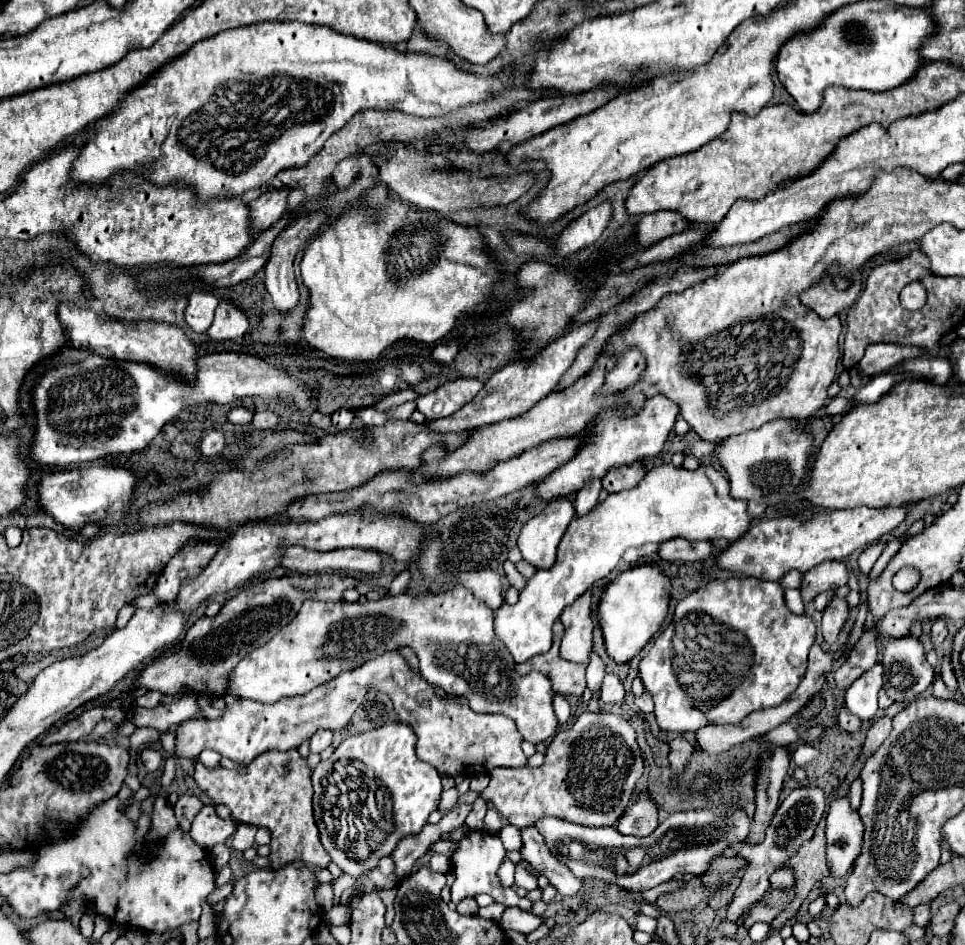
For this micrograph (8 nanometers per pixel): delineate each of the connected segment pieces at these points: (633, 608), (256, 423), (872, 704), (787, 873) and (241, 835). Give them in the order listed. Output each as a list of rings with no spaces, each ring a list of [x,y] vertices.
[[[654,563],[636,565],[628,571],[622,571],[614,581],[606,585],[606,591],[598,605],[598,619],[602,625],[606,651],[616,663],[626,663],[632,657],[636,657],[648,643],[648,639],[660,629],[668,613],[670,593],[670,579]]]
[[[262,411],[262,413],[254,413],[250,427],[252,429],[274,429],[278,425],[278,419],[274,413],[270,411]]]
[[[878,661],[870,671],[866,671],[860,679],[856,679],[844,693],[844,705],[850,713],[858,715],[862,721],[868,721],[878,711],[878,691],[882,687],[884,665]]]
[[[792,867],[778,869],[774,875],[770,875],[770,881],[774,887],[790,887],[794,883],[794,869]]]
[[[238,825],[234,837],[232,837],[232,845],[236,851],[246,851],[254,845],[254,835],[256,835],[256,827],[248,827],[248,825]]]

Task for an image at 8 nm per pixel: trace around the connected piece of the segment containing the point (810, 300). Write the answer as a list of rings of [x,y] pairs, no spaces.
[[[824,279],[810,287],[806,293],[802,293],[802,303],[812,307],[822,319],[828,319],[832,315],[838,315],[842,309],[852,307],[858,295],[860,295],[858,281],[852,281],[852,285],[842,291],[830,279]]]

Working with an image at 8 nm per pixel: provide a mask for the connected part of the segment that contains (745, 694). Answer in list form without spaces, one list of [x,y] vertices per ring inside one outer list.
[[[754,577],[712,579],[686,595],[674,611],[672,623],[656,637],[640,661],[640,679],[654,699],[654,715],[664,731],[686,733],[706,725],[738,723],[746,715],[776,707],[794,693],[806,673],[808,649],[814,643],[814,621],[790,613],[784,605],[784,591],[778,583]]]

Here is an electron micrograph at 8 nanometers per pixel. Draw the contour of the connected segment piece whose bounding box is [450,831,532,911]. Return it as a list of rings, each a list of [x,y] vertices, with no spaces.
[[[470,831],[462,841],[460,847],[456,849],[456,853],[452,855],[452,869],[454,869],[454,883],[452,883],[452,901],[460,903],[462,899],[474,899],[478,895],[490,895],[496,903],[502,905],[516,905],[522,911],[532,911],[532,901],[528,897],[518,897],[514,889],[504,889],[500,879],[498,879],[498,867],[502,865],[506,857],[506,849],[504,843],[498,835],[492,835],[488,831]]]

